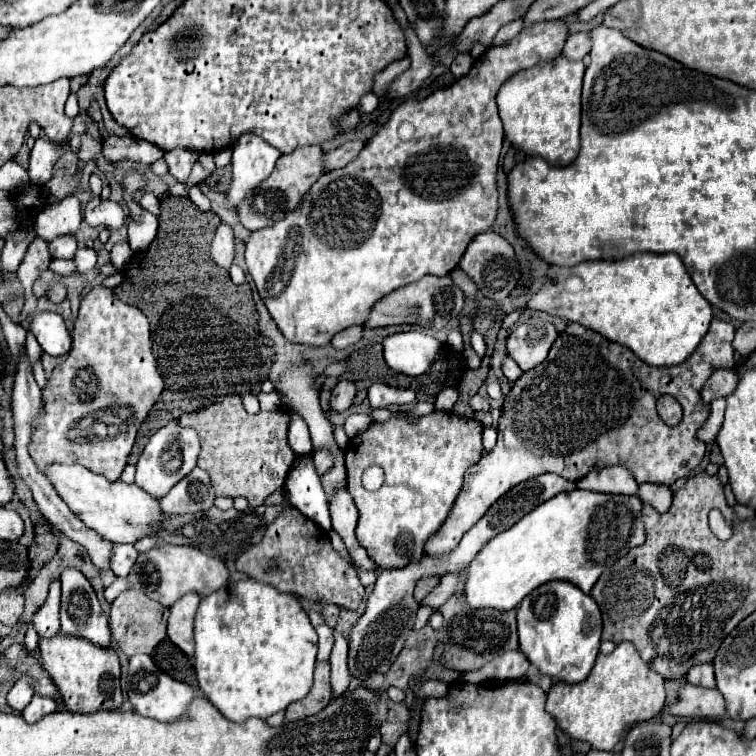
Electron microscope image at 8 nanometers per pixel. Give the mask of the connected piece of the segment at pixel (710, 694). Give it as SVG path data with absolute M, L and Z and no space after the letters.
M685 683L679 689L679 701L671 705L671 713L679 717L723 719L727 713L725 697L721 697L719 689L705 689Z

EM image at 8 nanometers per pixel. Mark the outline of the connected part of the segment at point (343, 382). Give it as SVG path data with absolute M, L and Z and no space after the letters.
M339 379L339 383L333 389L333 397L331 397L331 409L333 411L345 411L353 405L355 399L355 383L351 379Z

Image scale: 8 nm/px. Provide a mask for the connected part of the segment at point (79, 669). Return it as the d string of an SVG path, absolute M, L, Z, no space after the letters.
M57 633L39 639L39 655L65 701L65 709L75 713L97 713L121 707L121 665L113 647L101 649L89 645L89 641L81 641L81 637L65 637L65 633Z

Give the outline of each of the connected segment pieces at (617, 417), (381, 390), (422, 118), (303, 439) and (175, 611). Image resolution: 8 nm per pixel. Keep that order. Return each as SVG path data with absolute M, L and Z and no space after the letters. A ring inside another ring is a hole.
M713 319L703 345L699 345L685 363L677 367L651 367L635 357L625 345L613 343L597 331L587 329L579 323L567 323L567 329L559 333L547 359L541 365L525 371L519 381L513 383L511 391L505 397L503 413L499 419L497 445L493 447L493 451L485 453L477 465L471 465L467 469L461 495L457 497L445 525L439 529L437 535L433 535L433 539L425 543L425 553L437 559L449 555L449 551L455 549L461 537L481 519L481 515L485 515L485 511L501 495L505 495L511 487L543 473L555 473L563 479L579 481L593 469L621 465L633 473L639 485L655 483L667 487L671 487L677 479L687 477L705 455L705 443L699 441L695 435L709 417L709 405L701 401L699 391L715 369L731 369L735 365L731 347L733 335L735 327L731 323ZM661 395L675 397L683 407L683 419L677 427L665 425L659 417L655 403Z
M375 383L369 387L369 403L371 409L381 409L389 405L407 405L415 401L415 393L411 389L393 389L383 383Z
M553 19L553 21L539 21L539 23L533 23L529 27L525 27L515 39L511 39L507 45L501 45L501 47L489 47L487 53L483 57L479 57L473 67L471 67L471 73L469 75L463 75L459 81L455 81L451 87L447 89L441 89L437 93L433 93L431 97L423 99L423 101L417 101L417 99L407 99L403 101L395 111L393 115L389 117L389 121L379 129L377 135L373 135L365 149L359 153L359 157L349 163L347 167L341 167L341 169L333 169L329 173L325 173L325 177L321 177L311 189L309 193L305 195L303 203L289 213L289 217L273 223L271 227L267 229L261 229L261 231L255 231L251 233L249 241L247 241L247 247L245 247L245 261L247 261L247 269L249 269L249 275L253 277L255 285L257 285L257 291L265 303L265 307L269 309L275 325L279 327L279 331L283 333L283 337L291 343L301 343L301 345L309 345L309 347L325 347L331 337L351 325L363 325L363 321L367 319L371 307L375 301L379 301L381 297L385 297L387 293L391 293L393 289L401 287L401 285L409 285L409 283L415 283L419 281L421 277L425 275L449 275L459 259L463 257L465 249L467 249L467 243L477 235L477 233L483 233L487 231L493 221L495 221L495 215L497 215L497 187L495 187L495 173L497 173L497 163L499 163L499 153L501 153L501 143L503 143L503 125L501 125L501 119L499 119L499 113L497 113L497 105L495 105L495 97L497 97L497 91L501 89L501 85L513 77L515 73L523 71L523 69L531 69L543 61L553 61L561 55L563 51L563 45L565 45L565 39L567 39L567 31L569 31L569 23L565 19ZM403 121L409 121L413 123L415 127L415 135L411 141L403 141L399 137L399 125Z
M289 411L291 415L291 423L289 423L289 445L293 451L297 453L305 453L309 449L309 429L305 427L305 421L301 421L301 417L297 417L297 413Z
M187 593L173 607L169 607L167 635L181 651L189 655L193 653L193 619L195 619L199 601L201 601L199 593Z

